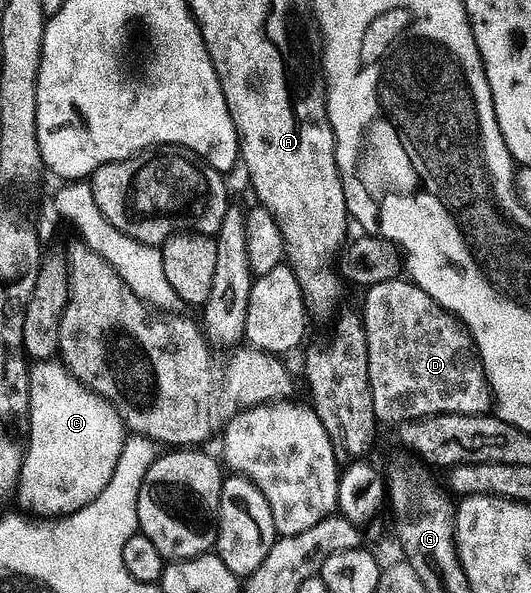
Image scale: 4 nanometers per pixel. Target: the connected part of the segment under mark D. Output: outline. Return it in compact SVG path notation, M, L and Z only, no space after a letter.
M397 277L372 283L365 291L361 325L366 331L368 376L379 423L413 424L435 416L482 416L492 406L490 381L470 331L415 282Z

